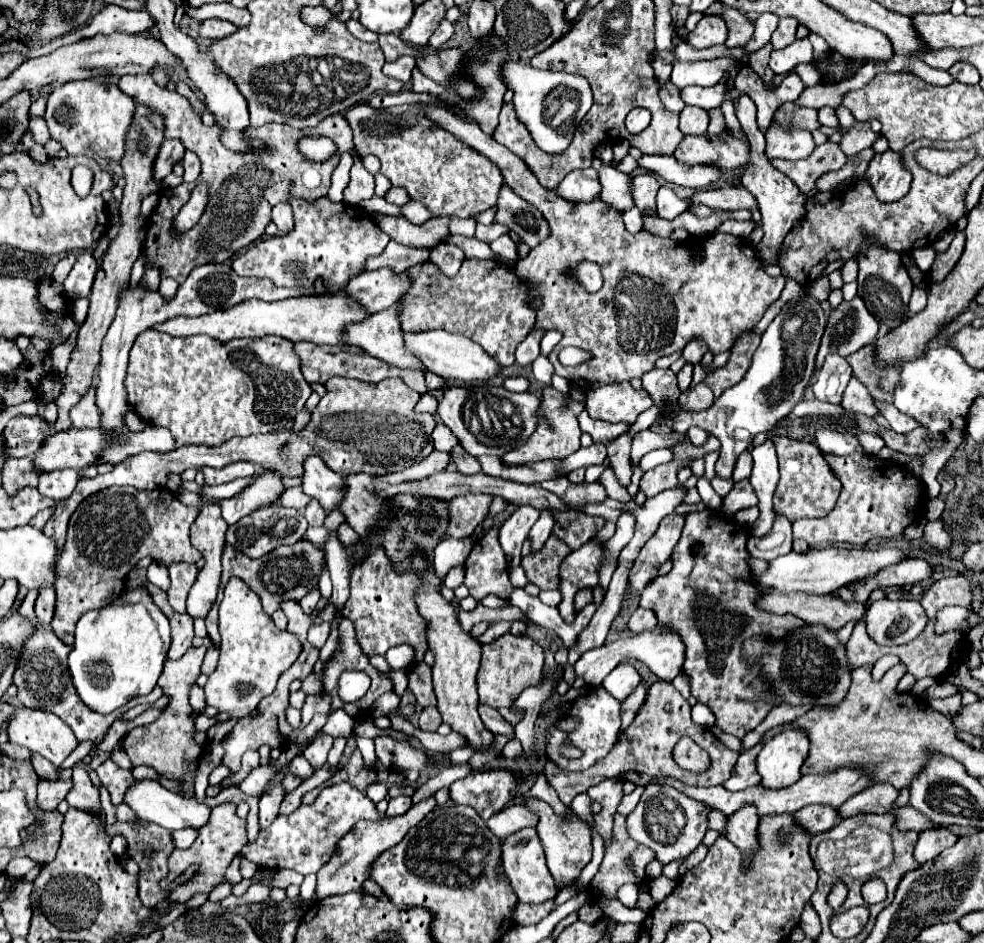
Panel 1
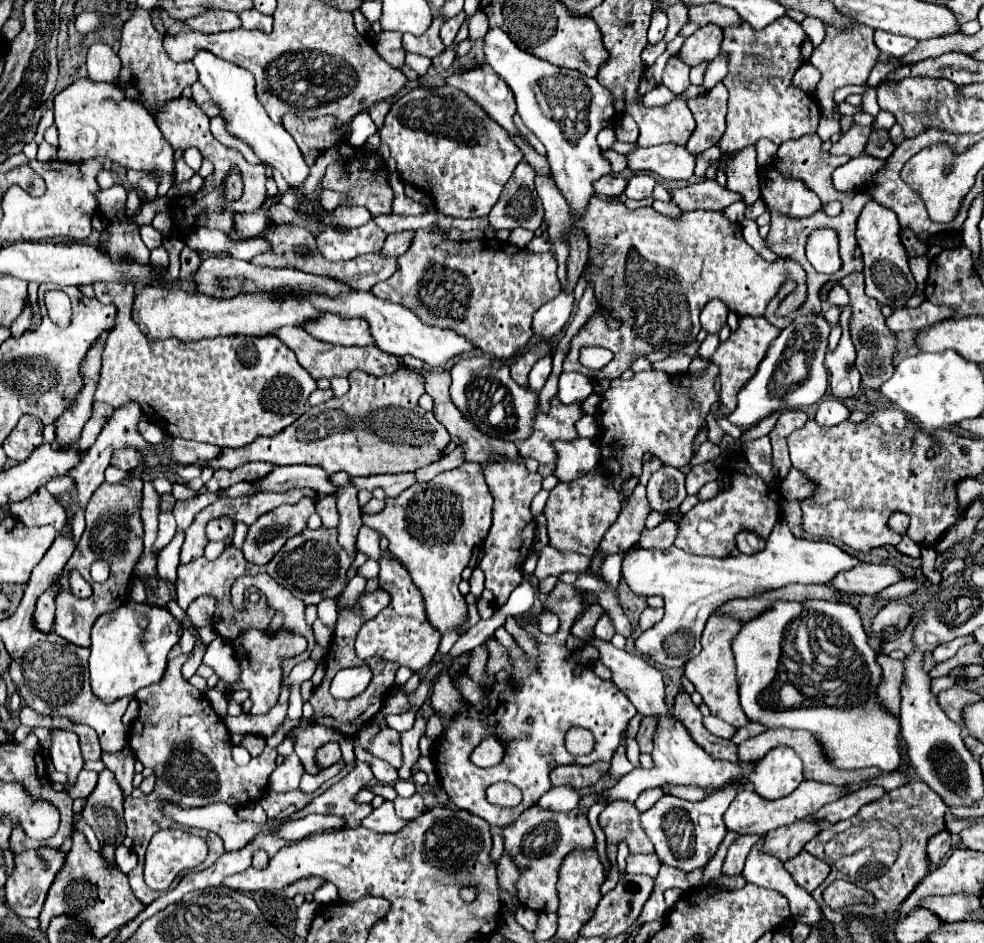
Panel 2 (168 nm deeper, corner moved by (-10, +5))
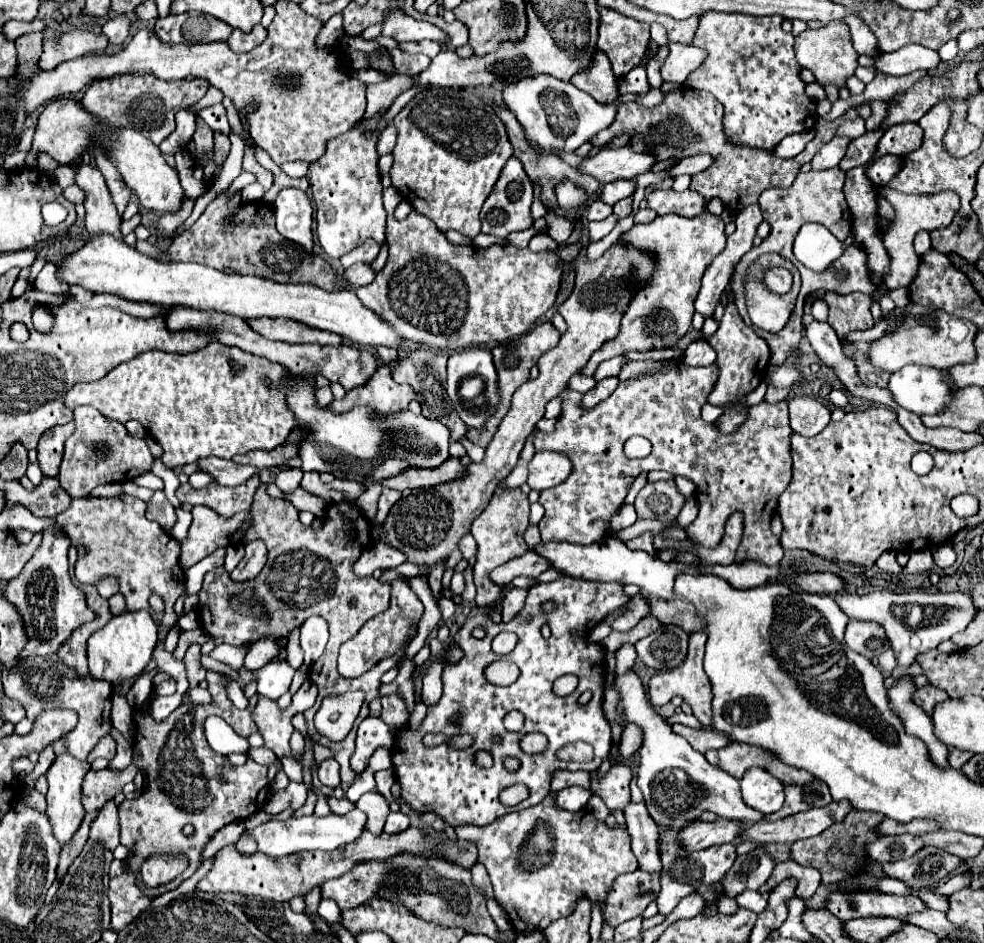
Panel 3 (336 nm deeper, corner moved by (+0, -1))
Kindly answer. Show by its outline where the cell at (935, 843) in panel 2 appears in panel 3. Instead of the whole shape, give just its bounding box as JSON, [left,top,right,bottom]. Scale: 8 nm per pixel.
[881,847,963,911]

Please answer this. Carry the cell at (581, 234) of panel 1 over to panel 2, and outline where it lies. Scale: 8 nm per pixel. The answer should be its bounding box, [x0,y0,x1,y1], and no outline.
[535,175,807,381]

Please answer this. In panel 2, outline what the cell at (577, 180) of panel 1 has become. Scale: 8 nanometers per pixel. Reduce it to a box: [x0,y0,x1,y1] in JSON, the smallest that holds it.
[593,173,627,197]

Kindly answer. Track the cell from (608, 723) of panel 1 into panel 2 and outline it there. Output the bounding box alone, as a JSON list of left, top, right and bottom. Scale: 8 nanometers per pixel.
[433,583,637,827]

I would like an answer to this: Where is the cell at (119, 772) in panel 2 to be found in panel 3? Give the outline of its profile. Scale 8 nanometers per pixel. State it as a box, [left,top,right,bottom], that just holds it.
[87,733,115,763]

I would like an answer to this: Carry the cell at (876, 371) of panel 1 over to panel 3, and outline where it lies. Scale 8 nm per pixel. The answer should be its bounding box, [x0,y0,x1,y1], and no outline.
[823,291,873,337]

